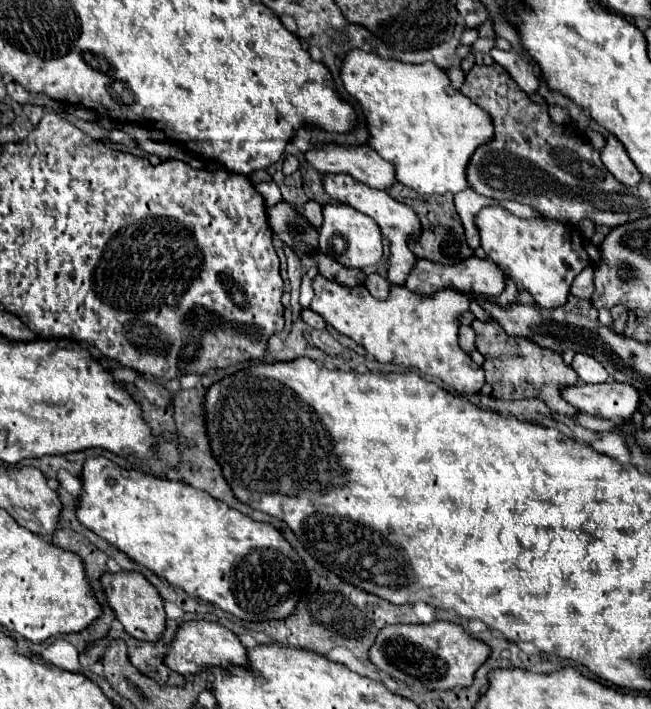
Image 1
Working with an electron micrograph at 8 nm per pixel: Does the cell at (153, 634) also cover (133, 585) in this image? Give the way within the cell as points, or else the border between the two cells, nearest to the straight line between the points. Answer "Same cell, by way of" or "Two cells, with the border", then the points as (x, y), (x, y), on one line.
Same cell, by way of (150, 632), (140, 623), (131, 604)

